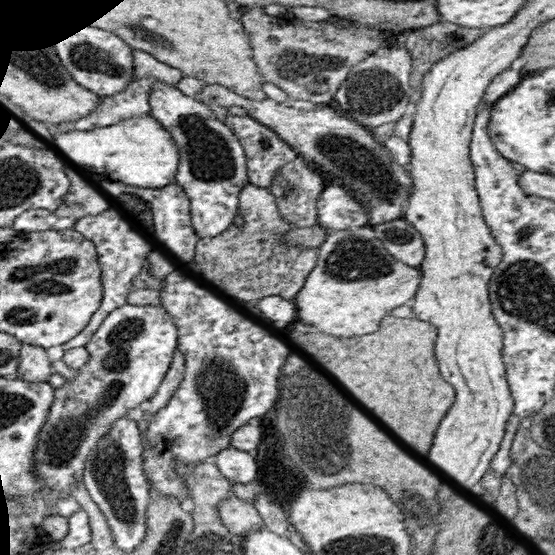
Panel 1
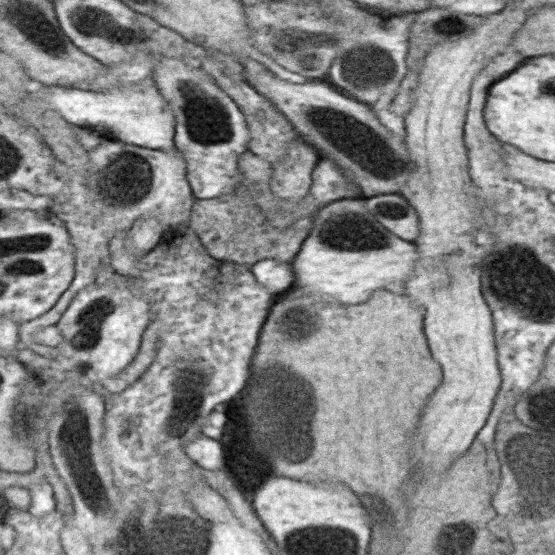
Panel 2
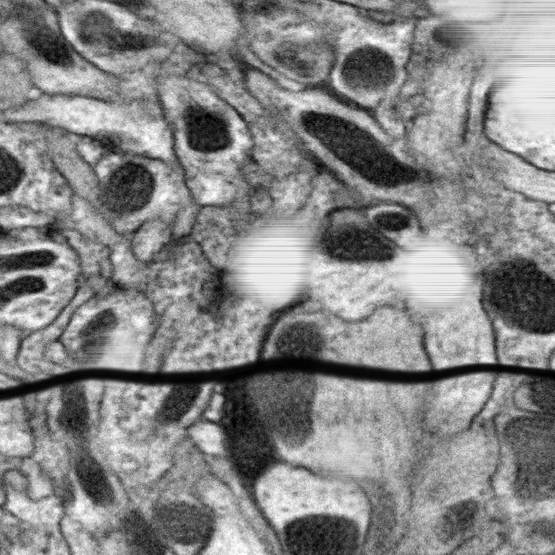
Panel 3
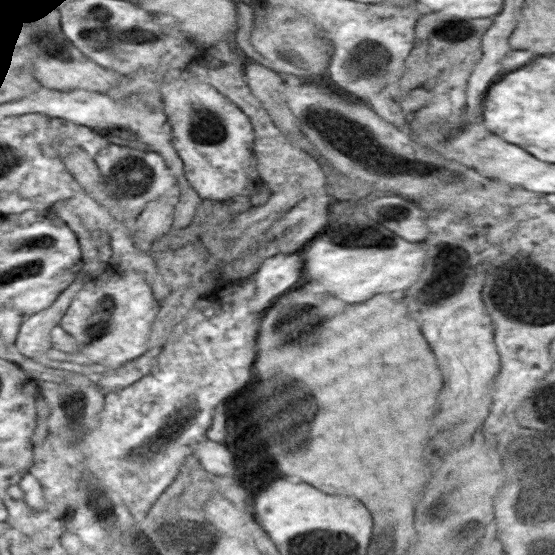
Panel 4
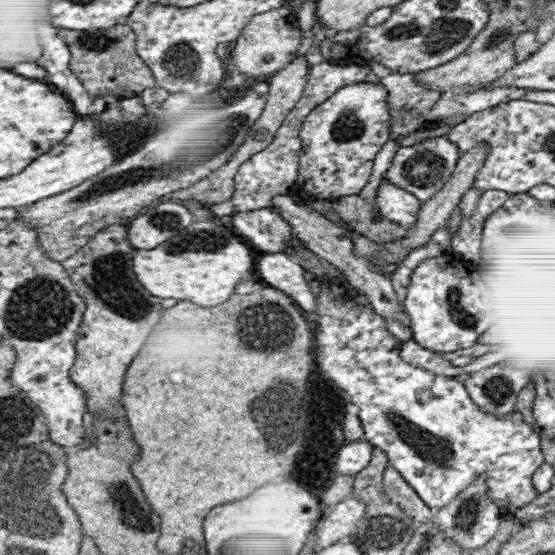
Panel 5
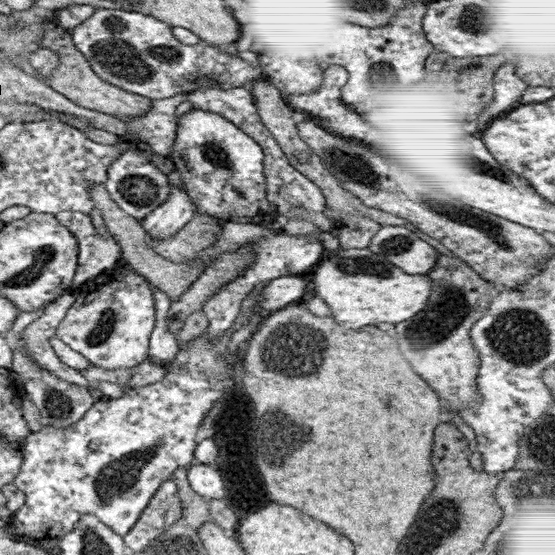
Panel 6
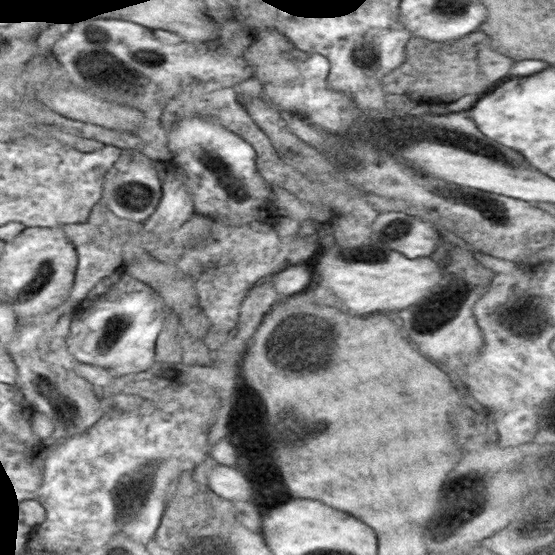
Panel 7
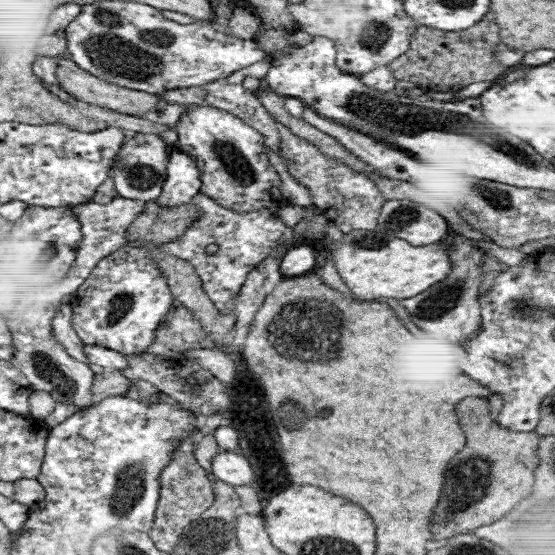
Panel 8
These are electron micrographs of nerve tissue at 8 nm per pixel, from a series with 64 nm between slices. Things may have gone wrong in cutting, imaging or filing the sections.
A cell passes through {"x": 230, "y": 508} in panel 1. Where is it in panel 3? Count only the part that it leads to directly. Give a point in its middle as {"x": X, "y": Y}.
{"x": 218, "y": 495}

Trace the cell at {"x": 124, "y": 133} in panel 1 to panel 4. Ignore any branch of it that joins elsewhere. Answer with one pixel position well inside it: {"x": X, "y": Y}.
{"x": 95, "y": 110}

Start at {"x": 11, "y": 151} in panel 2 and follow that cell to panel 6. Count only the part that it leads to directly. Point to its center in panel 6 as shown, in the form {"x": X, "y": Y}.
{"x": 45, "y": 165}

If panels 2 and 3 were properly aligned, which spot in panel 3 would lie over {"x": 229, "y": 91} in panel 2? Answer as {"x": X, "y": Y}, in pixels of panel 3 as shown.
{"x": 229, "y": 98}

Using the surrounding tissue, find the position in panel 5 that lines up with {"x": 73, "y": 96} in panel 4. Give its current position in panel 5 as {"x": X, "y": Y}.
{"x": 480, "y": 86}

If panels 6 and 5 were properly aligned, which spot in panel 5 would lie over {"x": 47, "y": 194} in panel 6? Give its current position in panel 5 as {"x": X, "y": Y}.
{"x": 512, "y": 174}

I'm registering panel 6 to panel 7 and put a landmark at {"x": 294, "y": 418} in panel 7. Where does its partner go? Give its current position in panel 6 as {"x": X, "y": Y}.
{"x": 282, "y": 424}

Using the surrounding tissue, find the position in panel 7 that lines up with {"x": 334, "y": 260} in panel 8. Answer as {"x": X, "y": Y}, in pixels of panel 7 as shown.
{"x": 331, "y": 275}

